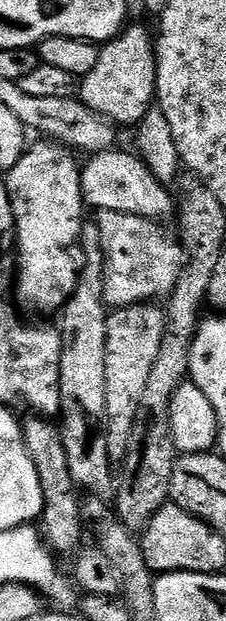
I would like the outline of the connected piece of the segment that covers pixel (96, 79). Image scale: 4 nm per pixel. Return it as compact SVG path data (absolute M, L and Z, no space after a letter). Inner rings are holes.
M127 24L118 36L101 46L96 67L92 67L92 71L88 71L88 75L81 78L80 100L92 112L115 126L138 127L156 105L157 66L158 54L152 33L142 25Z

